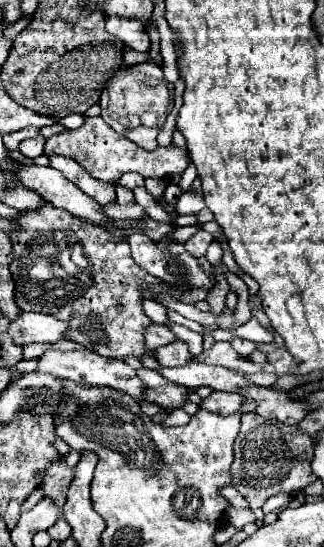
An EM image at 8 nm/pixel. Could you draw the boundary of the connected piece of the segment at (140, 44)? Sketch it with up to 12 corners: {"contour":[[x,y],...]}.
{"contour":[[106,16],[106,30],[134,50],[150,40],[138,18]]}

